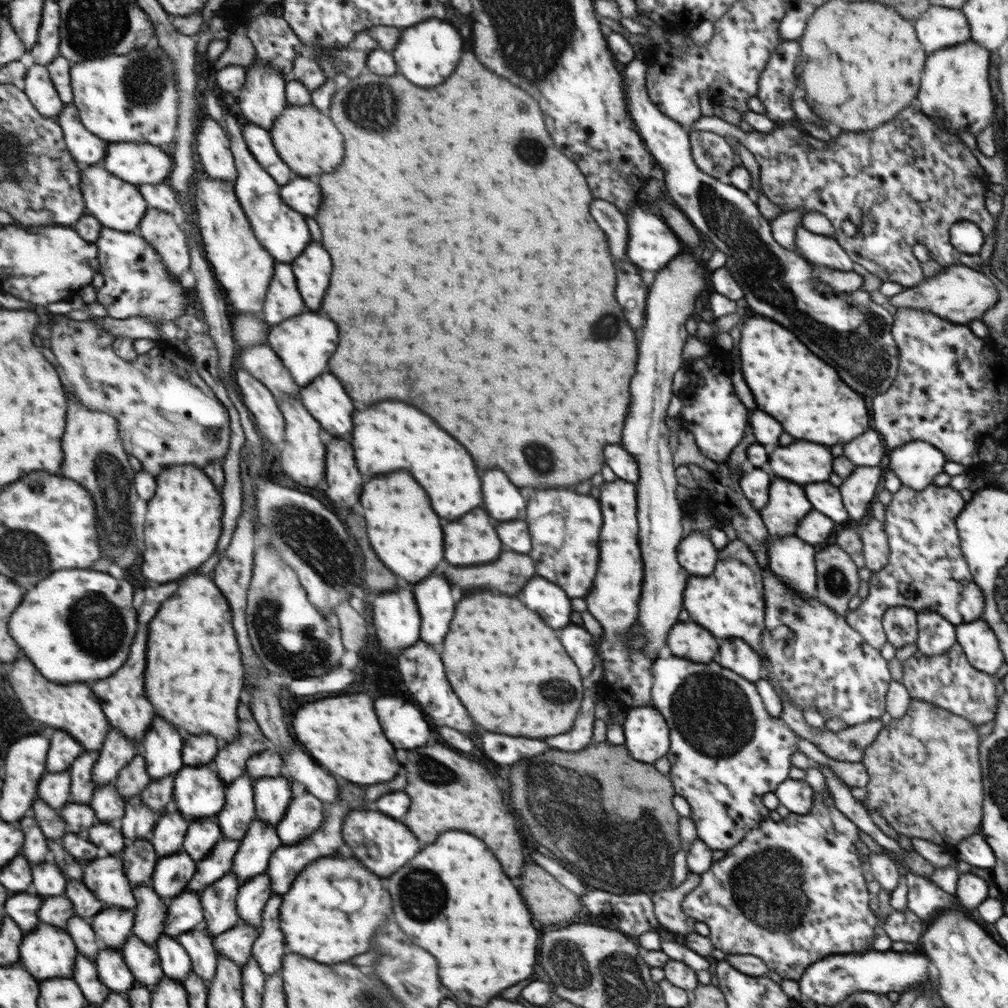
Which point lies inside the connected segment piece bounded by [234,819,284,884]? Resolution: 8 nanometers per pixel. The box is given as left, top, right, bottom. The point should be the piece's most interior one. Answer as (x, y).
(263, 840)

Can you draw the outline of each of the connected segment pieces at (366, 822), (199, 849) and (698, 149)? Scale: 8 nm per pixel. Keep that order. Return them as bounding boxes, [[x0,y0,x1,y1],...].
[[346,812,420,876],[185,816,225,862],[691,131,736,184]]

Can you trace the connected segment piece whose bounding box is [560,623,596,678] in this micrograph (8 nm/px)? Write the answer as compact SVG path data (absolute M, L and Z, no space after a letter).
M569 624L568 628L562 630L560 640L564 640L564 648L576 656L576 664L580 664L580 674L582 678L590 676L594 670L594 642L592 635L588 634L587 629L577 624Z

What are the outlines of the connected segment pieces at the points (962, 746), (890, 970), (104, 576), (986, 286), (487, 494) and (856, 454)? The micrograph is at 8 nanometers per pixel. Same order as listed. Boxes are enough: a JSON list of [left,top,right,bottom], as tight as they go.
[[862,700,984,850],[798,950,929,1007],[12,570,138,684],[889,265,999,324],[484,470,526,520],[844,429,884,466]]

